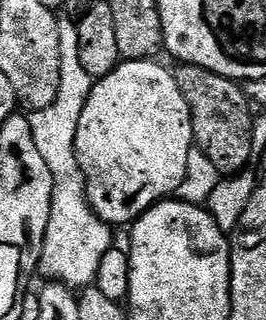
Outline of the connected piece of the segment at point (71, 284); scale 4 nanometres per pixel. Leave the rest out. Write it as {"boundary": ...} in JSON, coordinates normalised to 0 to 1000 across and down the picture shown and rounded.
{"boundary":[[[195,356],[105,363],[128,406],[128,447],[158,478],[195,559],[195,653],[150,784],[143,850],[169,863],[169,878],[222,881],[274,906],[312,906],[357,878],[383,794],[429,769],[425,716],[361,678],[361,659],[331,625],[331,594],[316,584],[316,547],[286,491],[293,359],[180,359]]]}

